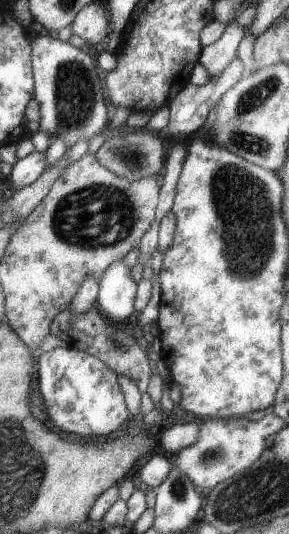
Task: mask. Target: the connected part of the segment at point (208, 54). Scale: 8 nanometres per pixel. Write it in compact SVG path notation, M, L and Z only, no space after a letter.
M228 24L221 38L204 47L202 63L209 72L210 78L218 76L236 57L238 44L244 38L243 27Z

